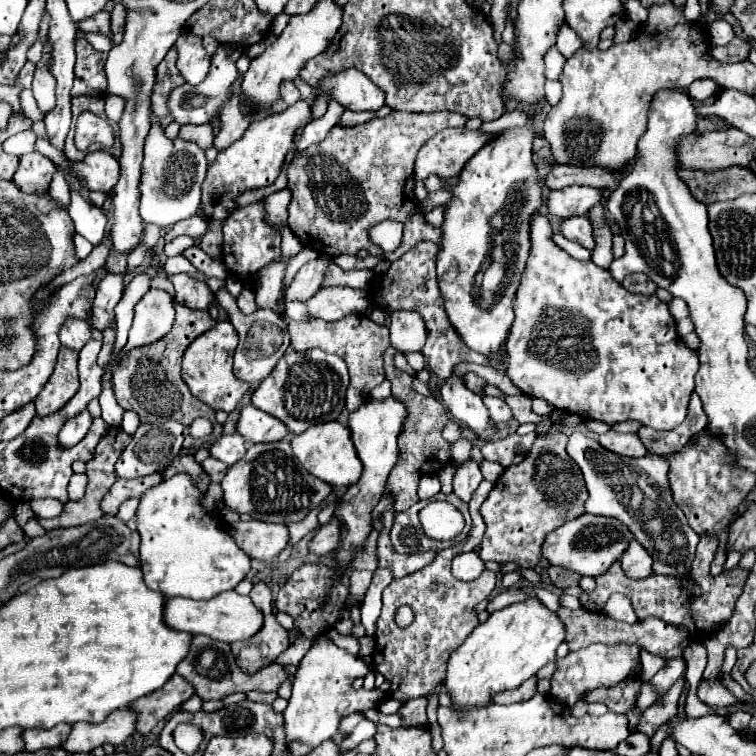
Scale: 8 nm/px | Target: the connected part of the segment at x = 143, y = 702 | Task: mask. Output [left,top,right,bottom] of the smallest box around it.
[128,675,194,735]

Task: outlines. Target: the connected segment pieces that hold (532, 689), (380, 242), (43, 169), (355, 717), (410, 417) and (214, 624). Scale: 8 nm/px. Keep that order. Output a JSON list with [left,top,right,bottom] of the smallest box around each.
[[494,676,537,703],[368,221,402,253],[12,151,56,195],[339,713,364,735],[384,347,450,511],[164,591,262,643]]

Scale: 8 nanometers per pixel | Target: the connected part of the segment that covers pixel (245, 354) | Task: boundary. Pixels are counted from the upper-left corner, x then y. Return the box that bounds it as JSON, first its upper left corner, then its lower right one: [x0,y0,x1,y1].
[216,287,290,383]

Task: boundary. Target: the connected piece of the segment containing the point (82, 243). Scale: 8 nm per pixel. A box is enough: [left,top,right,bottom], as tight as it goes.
[73,233,93,261]

